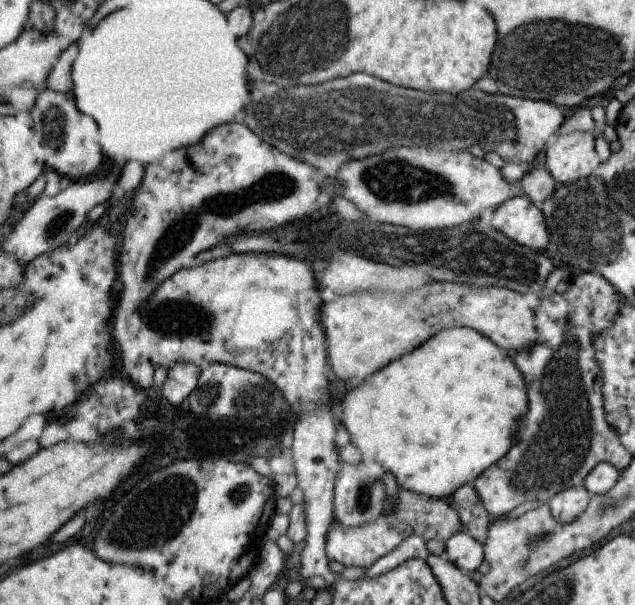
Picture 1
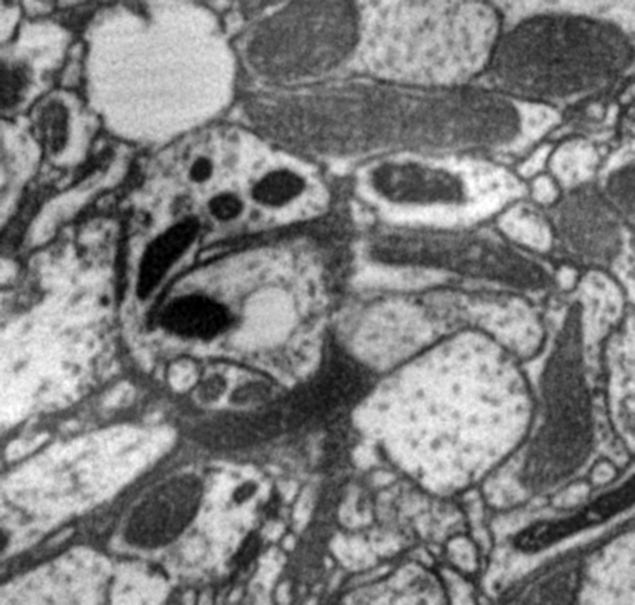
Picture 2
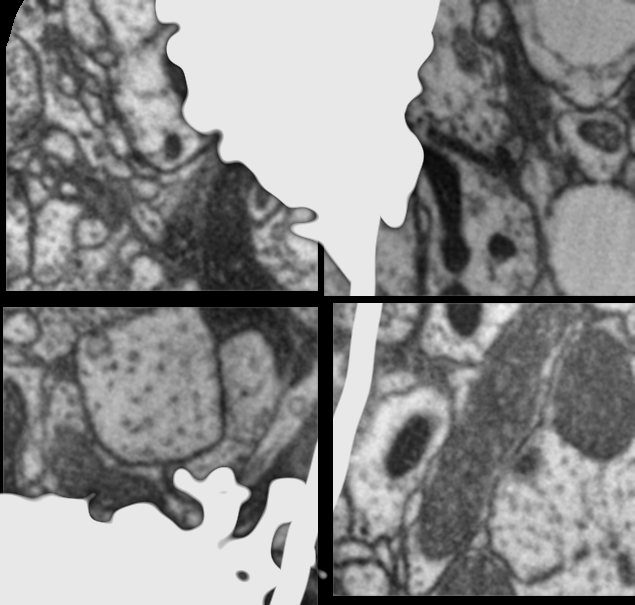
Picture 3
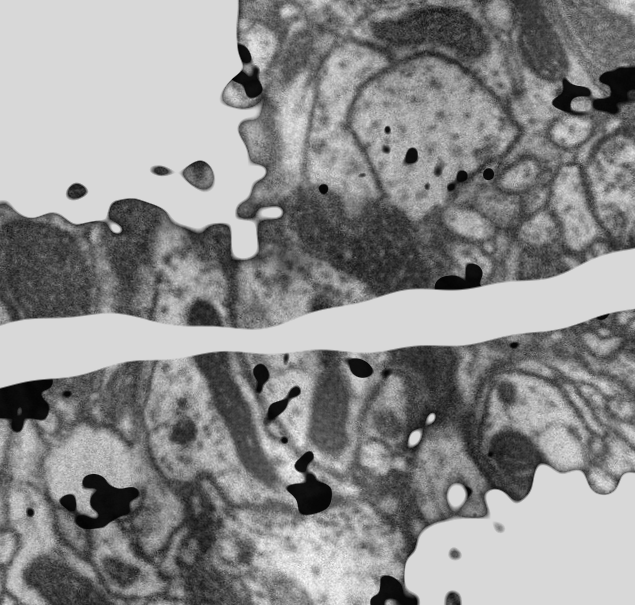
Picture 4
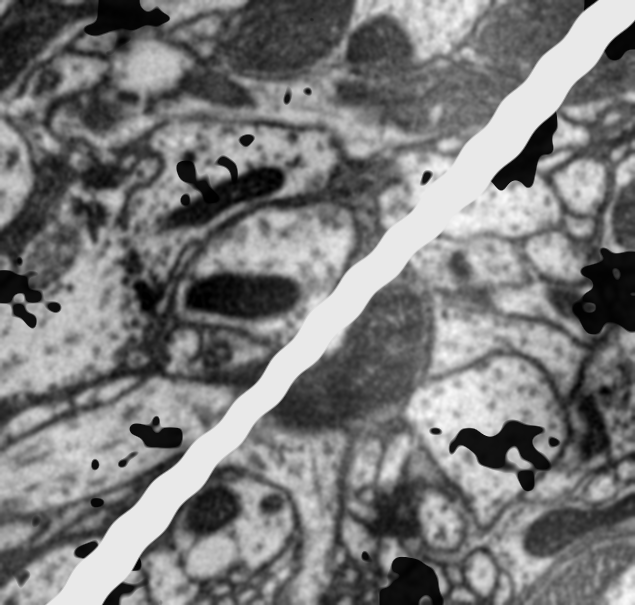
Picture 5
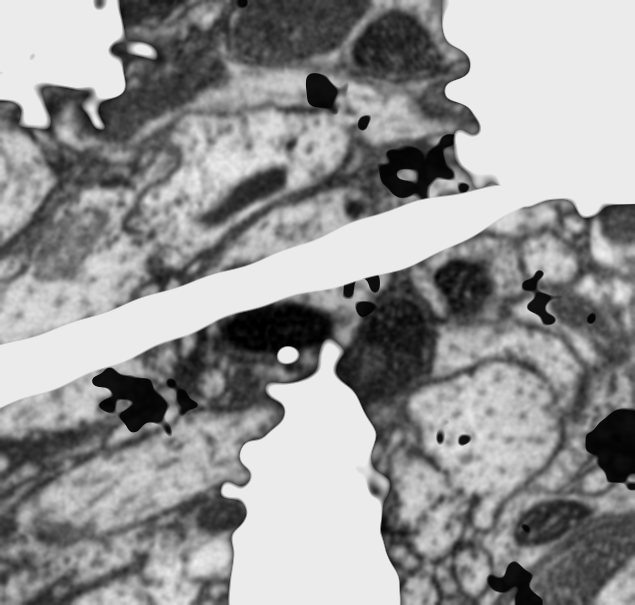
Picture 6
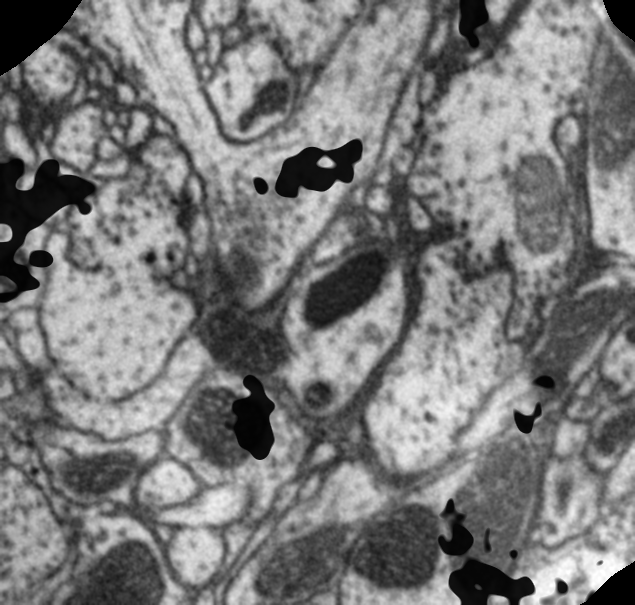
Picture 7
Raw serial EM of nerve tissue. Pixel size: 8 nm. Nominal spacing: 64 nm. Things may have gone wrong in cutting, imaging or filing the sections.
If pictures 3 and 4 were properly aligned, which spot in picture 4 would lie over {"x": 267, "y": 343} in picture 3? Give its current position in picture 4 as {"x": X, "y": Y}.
{"x": 339, "y": 227}

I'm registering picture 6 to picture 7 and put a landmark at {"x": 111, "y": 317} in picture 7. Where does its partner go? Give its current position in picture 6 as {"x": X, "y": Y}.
{"x": 494, "y": 436}

